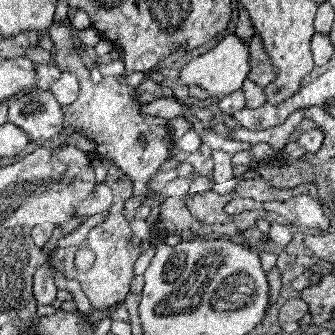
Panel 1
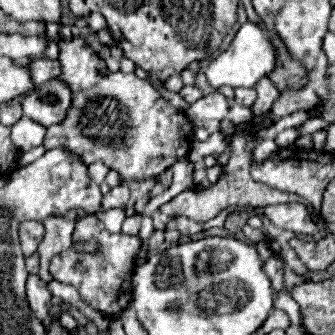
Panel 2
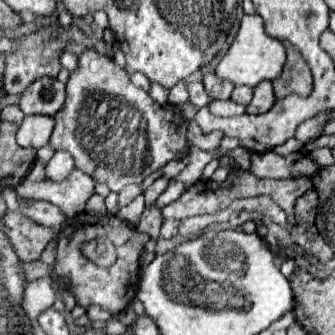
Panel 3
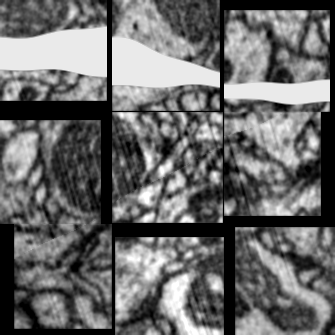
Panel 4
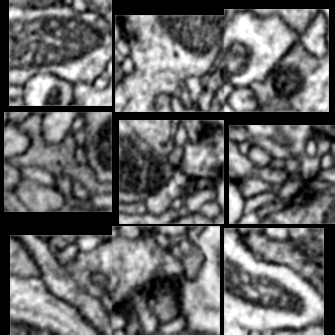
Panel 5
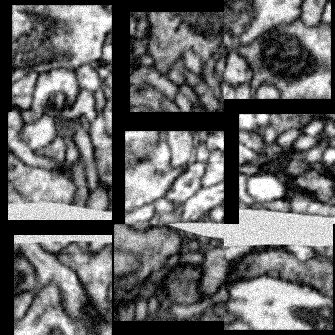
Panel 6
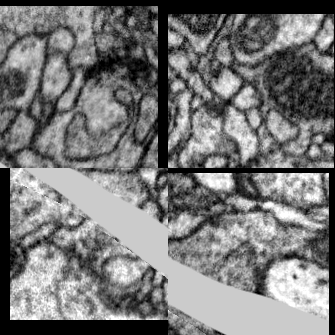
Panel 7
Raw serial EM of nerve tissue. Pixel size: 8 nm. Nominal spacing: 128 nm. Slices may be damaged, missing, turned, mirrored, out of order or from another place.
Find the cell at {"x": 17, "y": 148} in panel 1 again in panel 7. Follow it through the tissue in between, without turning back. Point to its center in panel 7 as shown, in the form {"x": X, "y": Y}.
{"x": 57, "y": 78}

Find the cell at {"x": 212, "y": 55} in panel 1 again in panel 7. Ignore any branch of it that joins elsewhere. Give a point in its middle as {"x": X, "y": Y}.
{"x": 262, "y": 26}

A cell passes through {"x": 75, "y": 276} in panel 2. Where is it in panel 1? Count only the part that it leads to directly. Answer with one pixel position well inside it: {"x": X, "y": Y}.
{"x": 116, "y": 248}

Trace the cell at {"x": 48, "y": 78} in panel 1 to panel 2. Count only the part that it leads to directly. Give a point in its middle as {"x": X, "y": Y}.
{"x": 42, "y": 71}

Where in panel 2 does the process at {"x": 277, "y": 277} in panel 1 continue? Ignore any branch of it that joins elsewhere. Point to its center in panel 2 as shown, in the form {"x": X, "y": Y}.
{"x": 274, "y": 268}

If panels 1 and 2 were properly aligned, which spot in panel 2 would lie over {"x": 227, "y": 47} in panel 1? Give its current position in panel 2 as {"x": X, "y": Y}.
{"x": 240, "y": 43}

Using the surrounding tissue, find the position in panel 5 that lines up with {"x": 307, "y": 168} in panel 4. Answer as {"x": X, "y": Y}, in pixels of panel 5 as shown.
{"x": 311, "y": 169}

